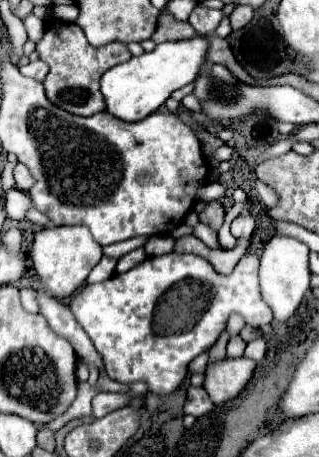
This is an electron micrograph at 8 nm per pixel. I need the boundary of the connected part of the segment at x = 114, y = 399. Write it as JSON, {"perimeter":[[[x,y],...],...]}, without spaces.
{"perimeter":[[[100,392],[92,400],[92,416],[102,418],[108,412],[114,412],[122,406],[128,406],[132,400],[130,394],[110,394],[110,392]]]}

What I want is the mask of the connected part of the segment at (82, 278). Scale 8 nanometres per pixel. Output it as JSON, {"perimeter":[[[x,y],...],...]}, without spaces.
{"perimeter":[[[54,226],[42,228],[34,236],[30,256],[34,262],[34,270],[42,278],[48,292],[56,298],[68,298],[86,282],[90,270],[100,262],[102,246],[92,240],[86,226]]]}

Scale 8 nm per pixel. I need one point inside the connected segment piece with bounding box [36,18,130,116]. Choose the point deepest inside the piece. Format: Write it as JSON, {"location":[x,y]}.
{"location":[73,83]}

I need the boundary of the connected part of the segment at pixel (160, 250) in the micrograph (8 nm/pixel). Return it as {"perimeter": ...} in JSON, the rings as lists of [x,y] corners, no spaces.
{"perimeter":[[[152,236],[144,246],[148,256],[162,256],[166,252],[174,250],[174,238],[172,236]]]}

